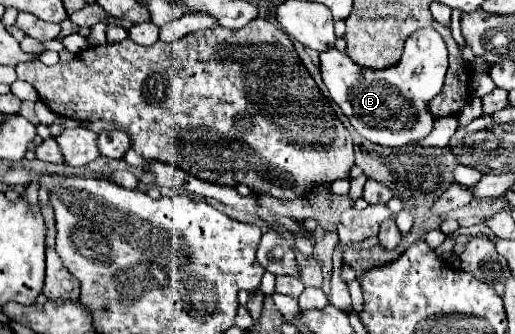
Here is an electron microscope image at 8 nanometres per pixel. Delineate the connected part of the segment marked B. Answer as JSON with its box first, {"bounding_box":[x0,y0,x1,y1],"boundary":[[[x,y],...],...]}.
{"bounding_box":[320,30,448,146],"boundary":[[[416,30],[404,46],[402,60],[386,70],[368,70],[358,66],[356,62],[346,56],[346,52],[340,52],[338,48],[332,48],[330,52],[320,54],[320,72],[326,88],[330,90],[330,98],[342,108],[342,112],[350,118],[350,124],[356,128],[360,136],[374,144],[382,146],[404,146],[414,144],[416,140],[422,140],[430,134],[434,116],[430,116],[428,102],[442,90],[442,82],[448,70],[448,52],[442,36],[438,36],[434,30]]]}

